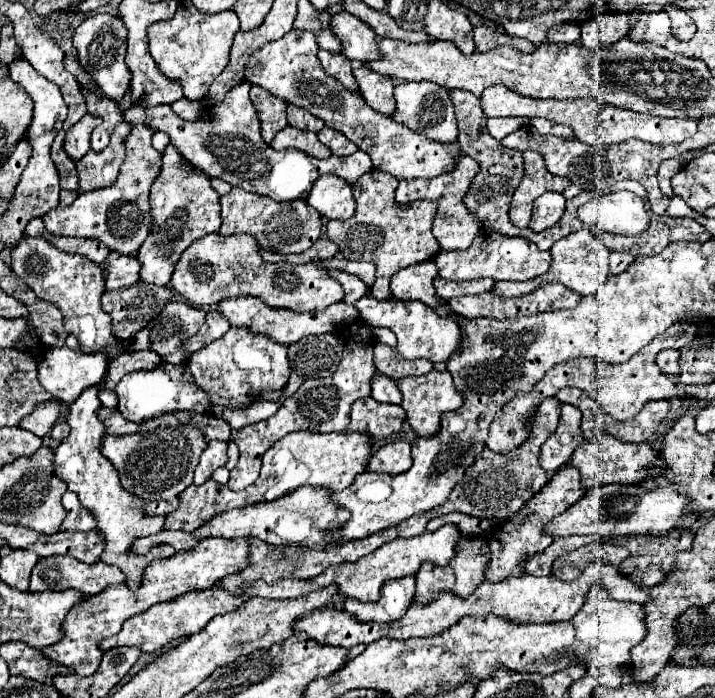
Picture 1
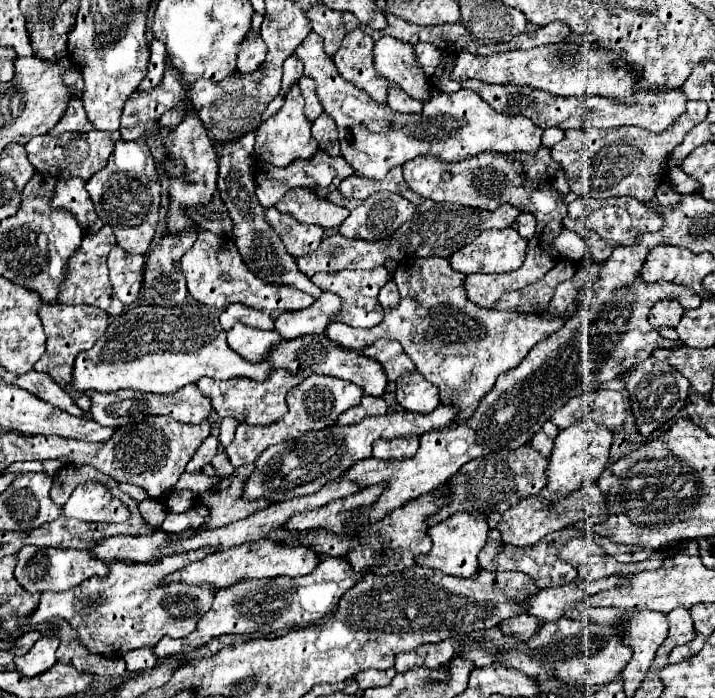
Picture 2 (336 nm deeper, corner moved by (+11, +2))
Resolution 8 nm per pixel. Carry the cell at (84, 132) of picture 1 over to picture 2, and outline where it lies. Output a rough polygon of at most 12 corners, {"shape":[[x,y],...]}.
{"shape":[[64,132],[26,144],[32,166],[90,180],[120,132]]}

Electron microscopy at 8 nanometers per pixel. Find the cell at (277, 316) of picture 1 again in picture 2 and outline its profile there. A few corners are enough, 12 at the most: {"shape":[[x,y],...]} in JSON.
{"shape":[[324,292],[312,306],[278,316],[288,340],[324,334],[340,298]]}

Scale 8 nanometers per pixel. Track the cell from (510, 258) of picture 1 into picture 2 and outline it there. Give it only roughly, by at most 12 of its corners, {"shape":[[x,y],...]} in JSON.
{"shape":[[486,230],[452,254],[458,272],[512,272],[528,242]]}

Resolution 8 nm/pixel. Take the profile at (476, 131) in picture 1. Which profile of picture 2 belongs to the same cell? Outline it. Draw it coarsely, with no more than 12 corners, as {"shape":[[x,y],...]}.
{"shape":[[572,198],[564,228],[594,260],[662,228],[636,198]]}

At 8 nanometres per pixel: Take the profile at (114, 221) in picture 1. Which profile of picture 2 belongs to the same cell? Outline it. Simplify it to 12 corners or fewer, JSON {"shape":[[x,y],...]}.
{"shape":[[118,140],[86,190],[118,246],[146,254],[160,178],[142,140]]}

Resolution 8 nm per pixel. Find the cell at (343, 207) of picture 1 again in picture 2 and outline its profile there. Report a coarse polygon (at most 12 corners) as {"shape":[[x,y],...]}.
{"shape":[[304,188],[286,192],[276,208],[302,224],[336,228],[346,208],[316,200]]}

